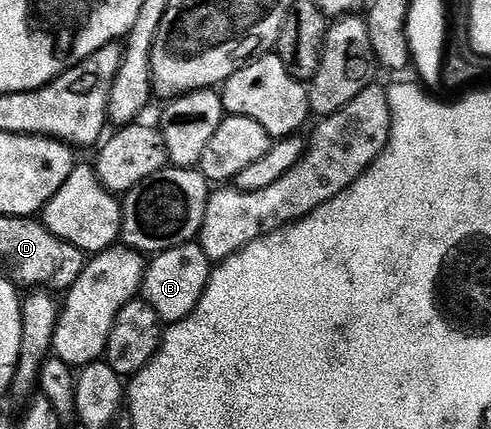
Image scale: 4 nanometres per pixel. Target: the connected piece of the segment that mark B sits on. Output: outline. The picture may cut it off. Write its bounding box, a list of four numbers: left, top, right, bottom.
[141,242,213,326]

